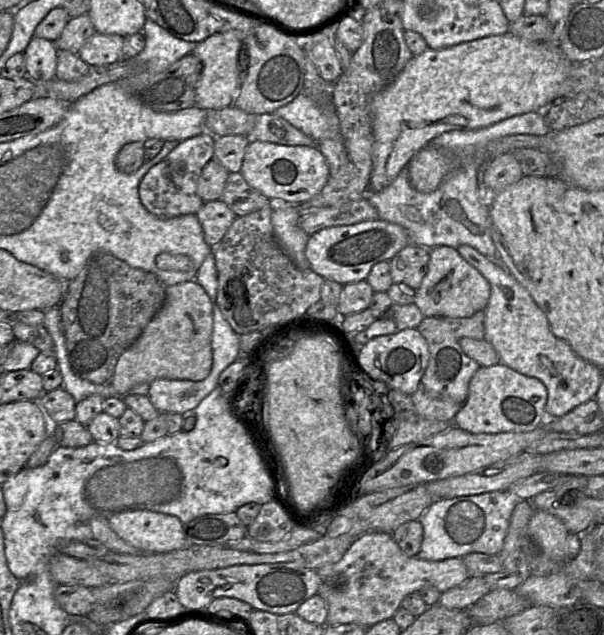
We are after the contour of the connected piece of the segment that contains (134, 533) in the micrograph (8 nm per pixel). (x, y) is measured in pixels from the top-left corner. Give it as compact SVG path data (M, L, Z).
M151 510L126 511L108 519L112 530L142 553L168 553L186 546L184 525L178 517Z

